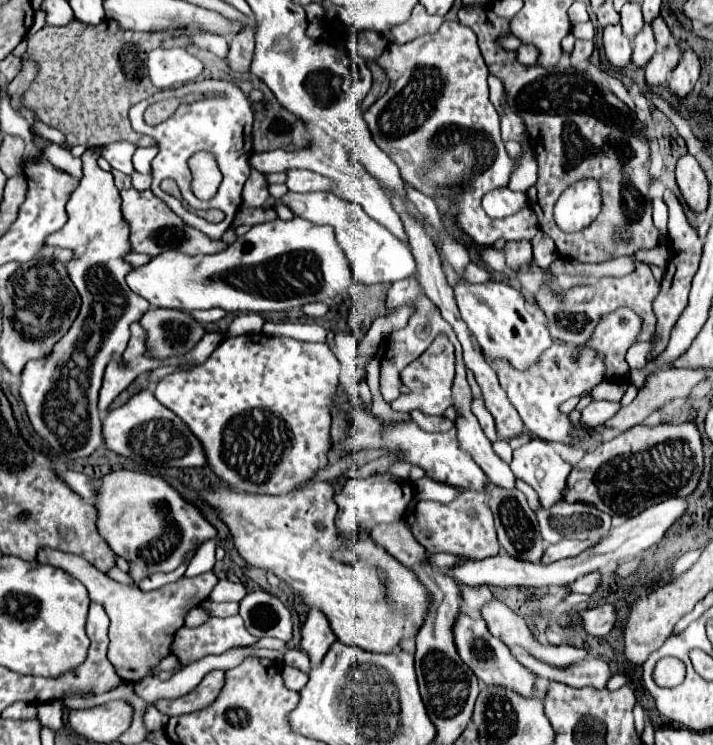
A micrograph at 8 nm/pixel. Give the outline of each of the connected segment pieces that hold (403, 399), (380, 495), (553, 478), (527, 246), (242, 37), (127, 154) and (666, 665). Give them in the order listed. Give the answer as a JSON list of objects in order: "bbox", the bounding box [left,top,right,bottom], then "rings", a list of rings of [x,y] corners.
[{"bbox":[391,335,455,415],"rings":[[[437,335],[435,341],[429,345],[429,349],[401,371],[401,381],[409,389],[409,393],[401,395],[391,407],[395,411],[405,411],[405,413],[417,409],[423,411],[423,415],[443,415],[453,405],[453,395],[451,395],[453,377],[455,377],[453,345],[447,339],[447,335]]]},{"bbox":[335,475,411,541],"rings":[[[371,475],[367,479],[359,477],[359,479],[349,479],[343,487],[341,493],[335,495],[335,501],[339,505],[339,513],[337,513],[337,527],[343,531],[343,535],[349,541],[357,539],[357,529],[365,527],[367,531],[377,525],[377,523],[393,523],[393,521],[401,521],[401,513],[407,509],[409,501],[411,501],[411,489],[403,487],[397,481],[391,481],[389,475]]]},{"bbox":[511,439,571,509],"rings":[[[533,439],[523,447],[513,451],[511,471],[517,479],[531,485],[545,509],[563,501],[563,491],[567,487],[567,475],[571,465],[561,459],[551,443]]]},{"bbox":[505,239,533,271],"rings":[[[521,239],[521,241],[505,243],[505,261],[507,261],[507,265],[509,265],[513,271],[521,269],[523,265],[529,265],[531,259],[533,259],[531,241]]]},{"bbox":[229,27,255,71],"rings":[[[251,27],[241,29],[231,39],[229,67],[233,71],[247,71],[253,61],[253,51],[255,51],[255,29],[251,29]]]},{"bbox":[103,143,135,175],"rings":[[[111,143],[111,147],[105,147],[103,149],[103,157],[111,163],[113,169],[125,173],[125,175],[131,175],[135,169],[133,169],[133,163],[131,163],[131,157],[135,153],[135,145],[131,143]]]},{"bbox":[653,657,685,687],"rings":[[[675,657],[662,658],[655,666],[653,677],[661,687],[675,687],[685,679],[685,663]]]}]

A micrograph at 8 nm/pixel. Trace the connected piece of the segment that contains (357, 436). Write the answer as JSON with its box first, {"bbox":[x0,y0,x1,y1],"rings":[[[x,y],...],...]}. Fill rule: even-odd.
{"bbox":[345,397,487,491],"rings":[[[359,397],[353,403],[351,413],[353,413],[353,423],[349,427],[349,439],[345,443],[345,447],[349,449],[349,453],[357,453],[357,451],[369,449],[369,447],[397,449],[397,451],[405,453],[403,461],[409,461],[413,465],[423,467],[427,471],[427,477],[431,477],[431,479],[435,479],[439,483],[449,483],[449,485],[459,487],[459,489],[485,491],[487,477],[483,475],[481,467],[477,467],[477,463],[471,459],[471,455],[461,449],[461,445],[457,441],[455,427],[451,427],[445,433],[427,433],[427,431],[419,429],[413,421],[409,421],[409,423],[393,423],[393,425],[381,425],[373,417],[373,413],[367,413],[363,409]]]}

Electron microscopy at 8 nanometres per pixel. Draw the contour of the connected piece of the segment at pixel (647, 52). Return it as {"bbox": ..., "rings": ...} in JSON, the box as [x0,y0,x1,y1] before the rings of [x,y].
{"bbox":[631,25,657,67],"rings":[[[645,25],[637,35],[635,35],[635,47],[633,47],[633,57],[631,61],[639,67],[645,67],[647,61],[651,59],[651,55],[655,53],[657,49],[657,41],[653,37],[653,31],[651,31],[651,25]]]}

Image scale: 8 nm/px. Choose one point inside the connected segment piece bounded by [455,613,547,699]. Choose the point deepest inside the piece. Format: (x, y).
(489, 658)

